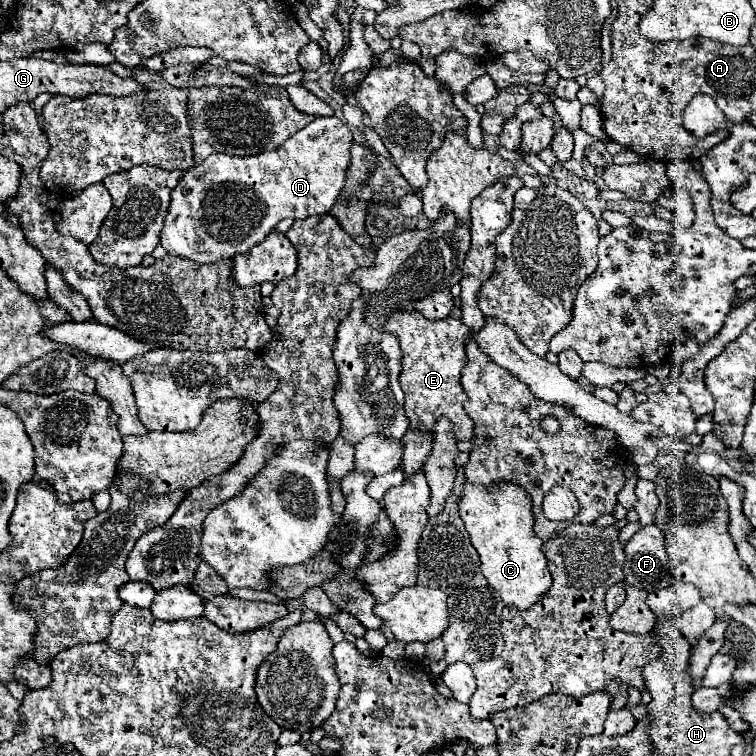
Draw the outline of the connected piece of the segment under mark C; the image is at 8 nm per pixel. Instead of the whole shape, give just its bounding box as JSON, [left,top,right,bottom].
[458,482,552,610]

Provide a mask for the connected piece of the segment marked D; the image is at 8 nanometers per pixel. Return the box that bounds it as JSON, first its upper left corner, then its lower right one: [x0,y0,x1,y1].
[160,116,352,264]

